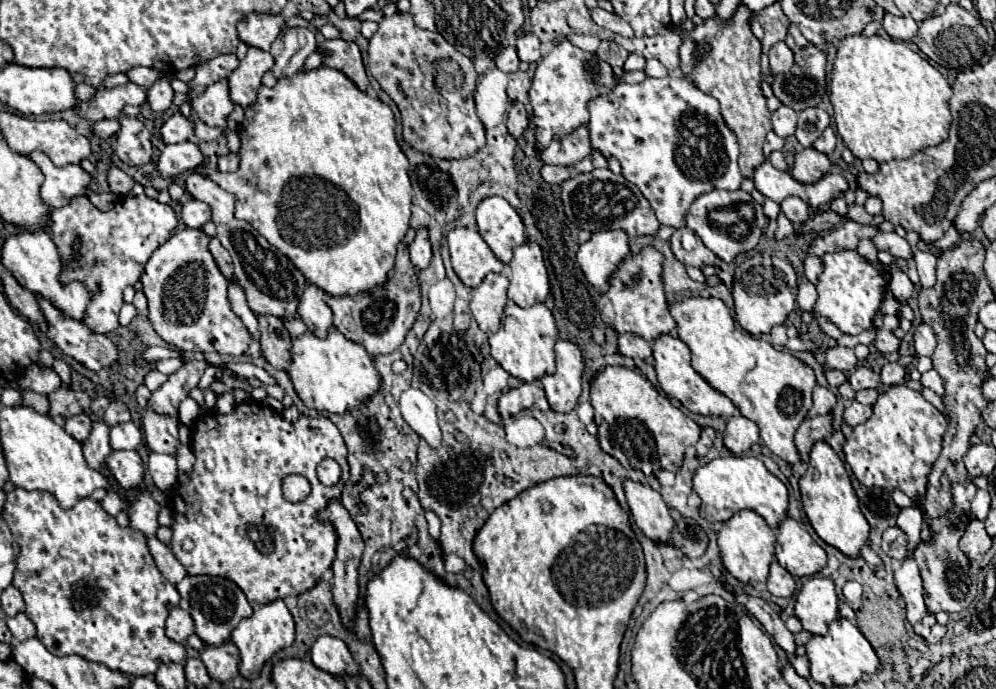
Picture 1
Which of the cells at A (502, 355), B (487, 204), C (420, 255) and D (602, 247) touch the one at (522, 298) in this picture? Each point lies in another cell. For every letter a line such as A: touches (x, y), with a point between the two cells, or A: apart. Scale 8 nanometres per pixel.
A: touches (524, 307)
B: touches (512, 251)
C: apart
D: apart

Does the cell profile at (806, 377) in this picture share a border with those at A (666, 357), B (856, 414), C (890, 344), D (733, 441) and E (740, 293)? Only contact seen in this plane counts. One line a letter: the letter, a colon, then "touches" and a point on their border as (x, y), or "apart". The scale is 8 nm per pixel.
A: touches (703, 377)
B: apart
C: apart
D: touches (751, 421)
E: touches (742, 328)

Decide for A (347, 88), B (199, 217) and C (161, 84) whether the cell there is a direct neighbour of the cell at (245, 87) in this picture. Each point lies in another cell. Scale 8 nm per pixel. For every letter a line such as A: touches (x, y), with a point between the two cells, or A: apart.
A: touches (255, 98)
B: apart
C: apart

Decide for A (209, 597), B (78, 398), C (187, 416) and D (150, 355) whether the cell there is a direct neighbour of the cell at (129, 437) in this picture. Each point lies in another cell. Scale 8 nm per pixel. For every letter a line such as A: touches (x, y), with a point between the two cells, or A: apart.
A: apart
B: apart
C: apart
D: apart

